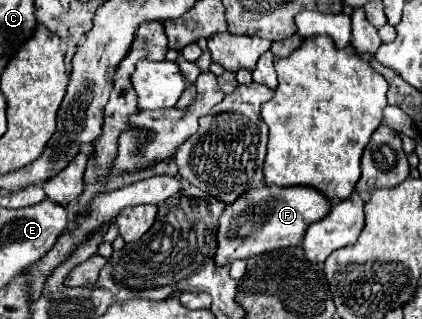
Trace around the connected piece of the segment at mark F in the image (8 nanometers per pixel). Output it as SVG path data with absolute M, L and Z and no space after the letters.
M262 186L242 194L234 204L226 206L220 216L220 228L216 234L218 250L216 264L226 266L234 260L248 260L262 252L272 252L278 248L298 246L304 238L306 228L328 214L328 200L324 200L314 188L278 188Z

